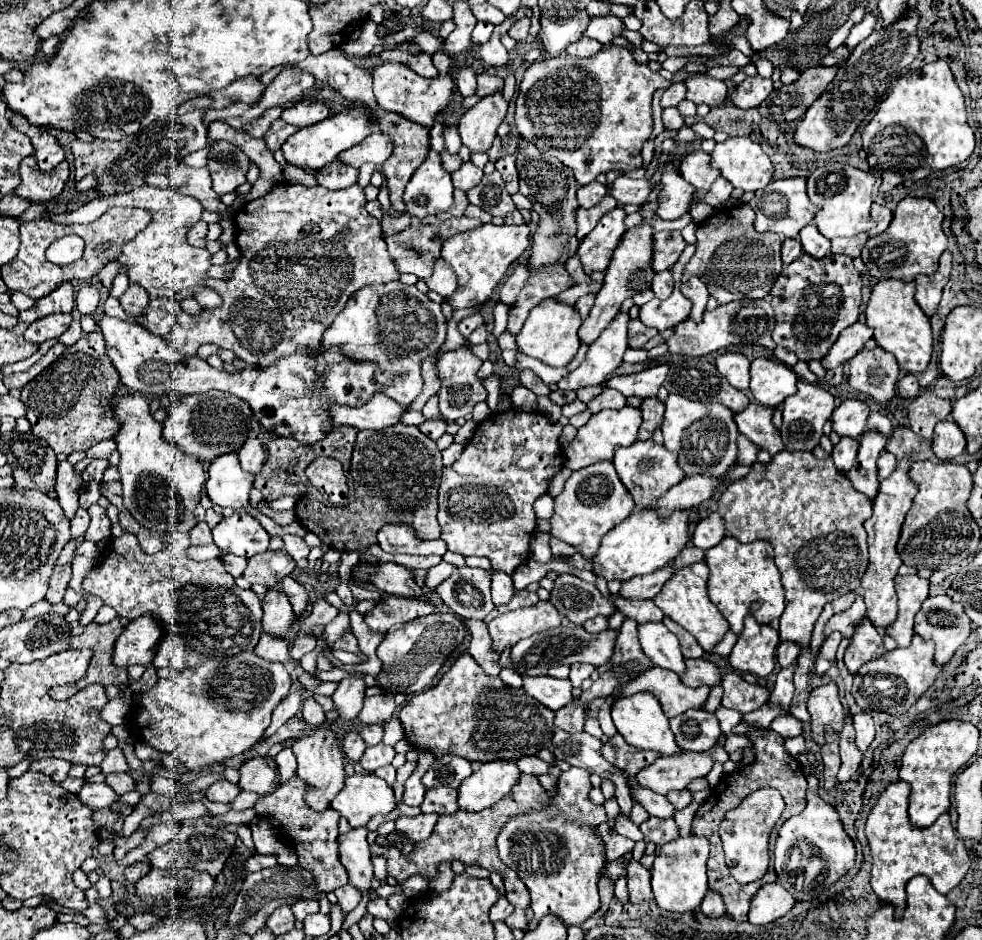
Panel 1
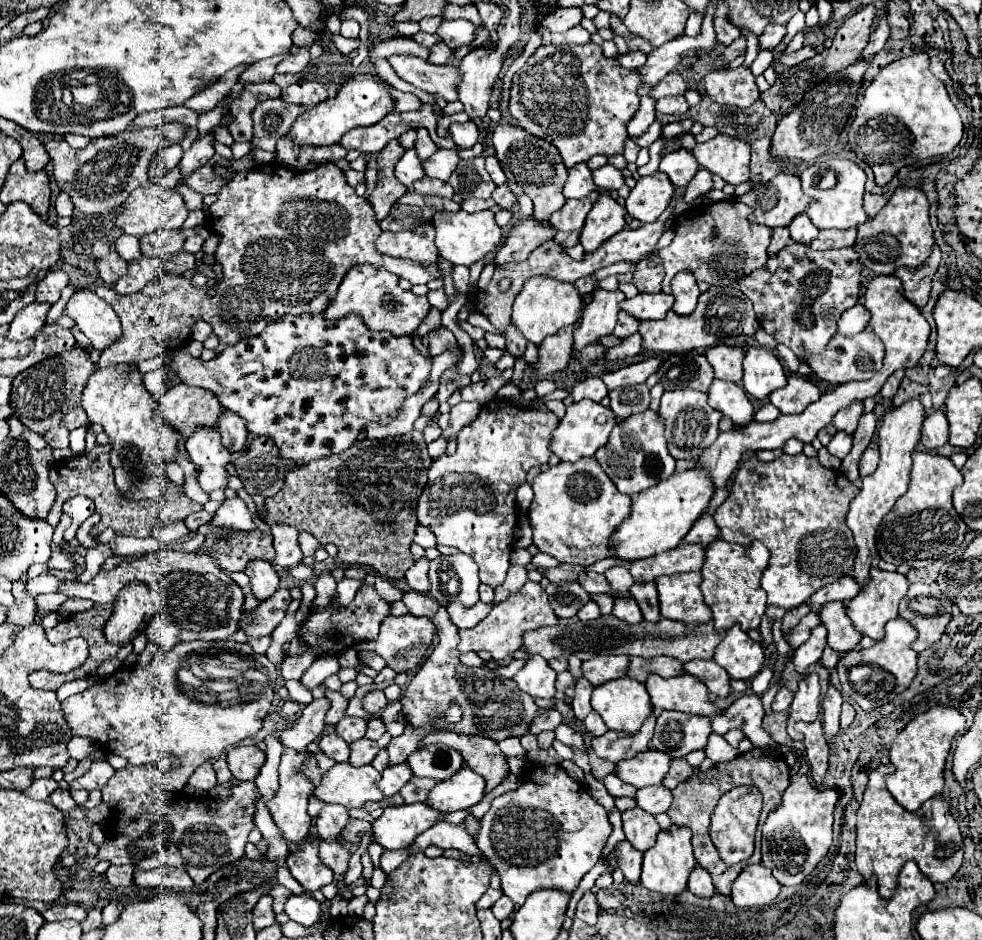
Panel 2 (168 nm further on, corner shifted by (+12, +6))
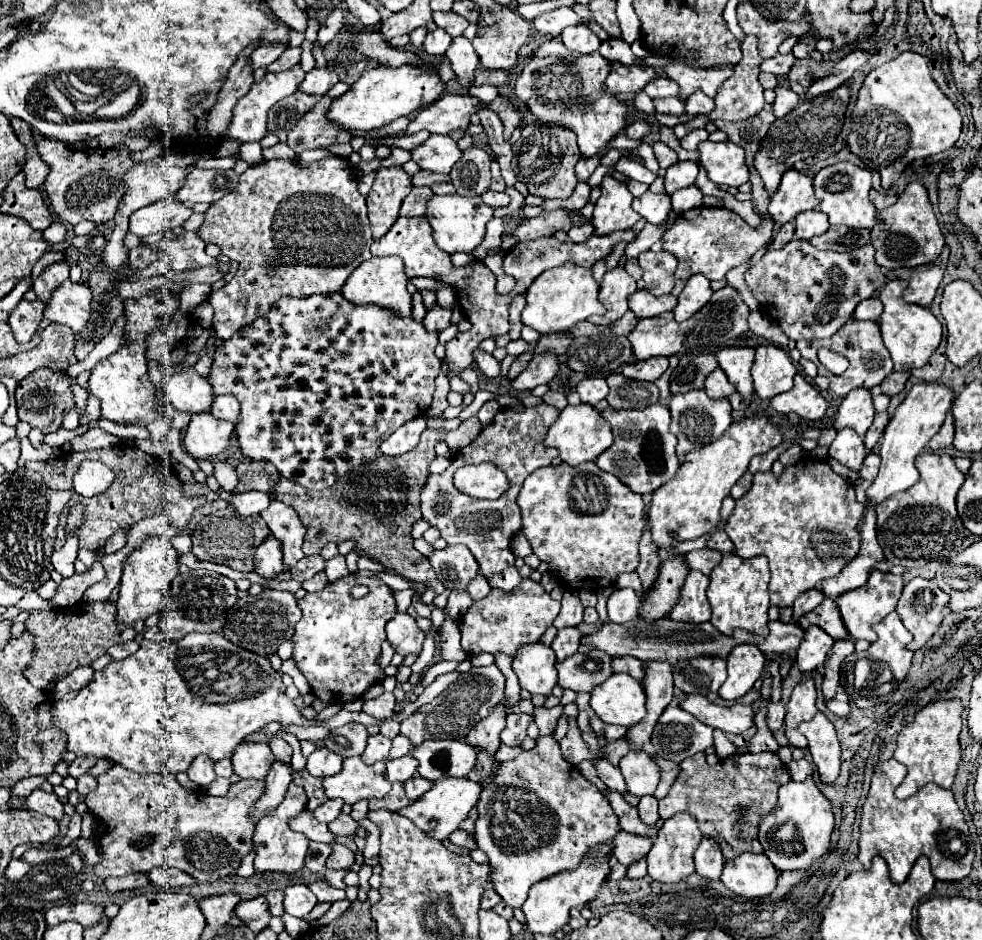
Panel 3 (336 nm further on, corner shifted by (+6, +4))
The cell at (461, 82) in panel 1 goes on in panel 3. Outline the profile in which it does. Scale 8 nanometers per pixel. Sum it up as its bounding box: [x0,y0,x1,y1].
[421,29,451,57]

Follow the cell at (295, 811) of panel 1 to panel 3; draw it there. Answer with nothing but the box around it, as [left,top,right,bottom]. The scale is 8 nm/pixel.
[309,883,345,903]

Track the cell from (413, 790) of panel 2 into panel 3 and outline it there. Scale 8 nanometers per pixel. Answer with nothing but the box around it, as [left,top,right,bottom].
[405,775,433,801]

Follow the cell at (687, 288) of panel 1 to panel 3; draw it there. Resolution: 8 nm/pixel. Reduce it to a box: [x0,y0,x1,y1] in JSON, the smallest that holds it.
[675,275,713,321]

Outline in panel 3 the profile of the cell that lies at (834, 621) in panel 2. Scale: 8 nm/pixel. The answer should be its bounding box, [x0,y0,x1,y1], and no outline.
[797,599,847,639]

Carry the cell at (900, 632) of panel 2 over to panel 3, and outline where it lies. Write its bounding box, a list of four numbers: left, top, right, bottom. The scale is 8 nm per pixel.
[869,611,913,667]

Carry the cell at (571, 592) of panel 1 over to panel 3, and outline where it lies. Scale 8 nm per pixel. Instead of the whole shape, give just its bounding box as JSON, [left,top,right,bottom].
[553,591,583,629]

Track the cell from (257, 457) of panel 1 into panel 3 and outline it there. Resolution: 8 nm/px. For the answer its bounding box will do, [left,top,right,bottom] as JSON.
[211,395,239,423]

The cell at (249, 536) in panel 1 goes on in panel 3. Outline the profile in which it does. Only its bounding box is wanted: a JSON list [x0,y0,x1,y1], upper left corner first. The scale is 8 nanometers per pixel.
[219,491,271,517]

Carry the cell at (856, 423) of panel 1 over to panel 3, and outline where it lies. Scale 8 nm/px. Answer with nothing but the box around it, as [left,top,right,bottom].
[835,387,875,437]

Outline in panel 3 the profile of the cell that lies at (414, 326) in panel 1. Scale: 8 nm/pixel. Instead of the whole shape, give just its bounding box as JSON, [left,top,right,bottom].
[343,255,411,315]

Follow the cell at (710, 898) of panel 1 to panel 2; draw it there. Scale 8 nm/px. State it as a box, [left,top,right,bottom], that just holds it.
[687,865,715,899]

